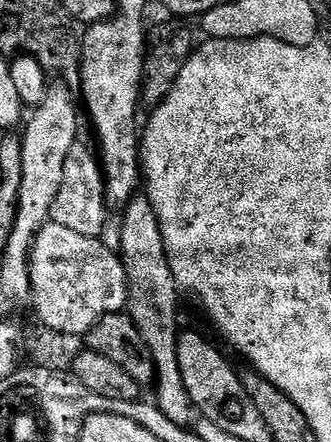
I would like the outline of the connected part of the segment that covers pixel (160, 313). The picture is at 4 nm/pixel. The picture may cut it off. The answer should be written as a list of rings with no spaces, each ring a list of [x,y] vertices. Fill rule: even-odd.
[[[136,194],[134,199],[124,206],[121,216],[123,221],[119,231],[118,250],[123,258],[126,269],[128,308],[127,312],[140,331],[145,343],[153,353],[155,365],[155,402],[159,410],[168,416],[171,423],[188,426],[193,419],[193,406],[182,382],[181,369],[177,364],[176,339],[179,334],[177,327],[177,303],[180,290],[173,279],[169,267],[168,255],[165,251],[164,236],[161,235],[160,224],[156,212],[146,194]]]

